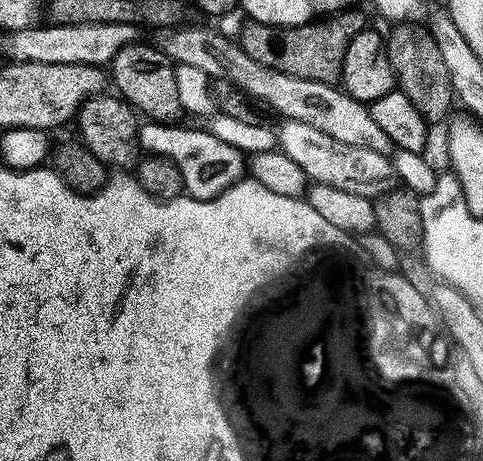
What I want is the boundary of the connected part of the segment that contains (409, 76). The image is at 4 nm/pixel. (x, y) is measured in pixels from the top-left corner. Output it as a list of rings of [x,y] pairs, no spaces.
[[[400,22],[392,33],[387,33],[386,43],[390,66],[394,70],[396,88],[414,102],[418,114],[429,122],[440,120],[454,105],[454,93],[451,86],[450,71],[446,70],[445,59],[438,50],[438,43],[427,27],[416,22]]]

